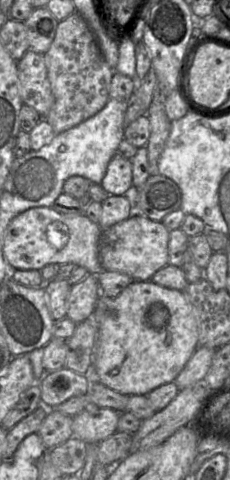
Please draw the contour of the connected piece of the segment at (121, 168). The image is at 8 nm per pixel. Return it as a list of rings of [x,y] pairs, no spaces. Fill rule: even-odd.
[[[116,153],[110,160],[101,182],[109,195],[126,195],[135,189],[132,181],[132,161]]]

